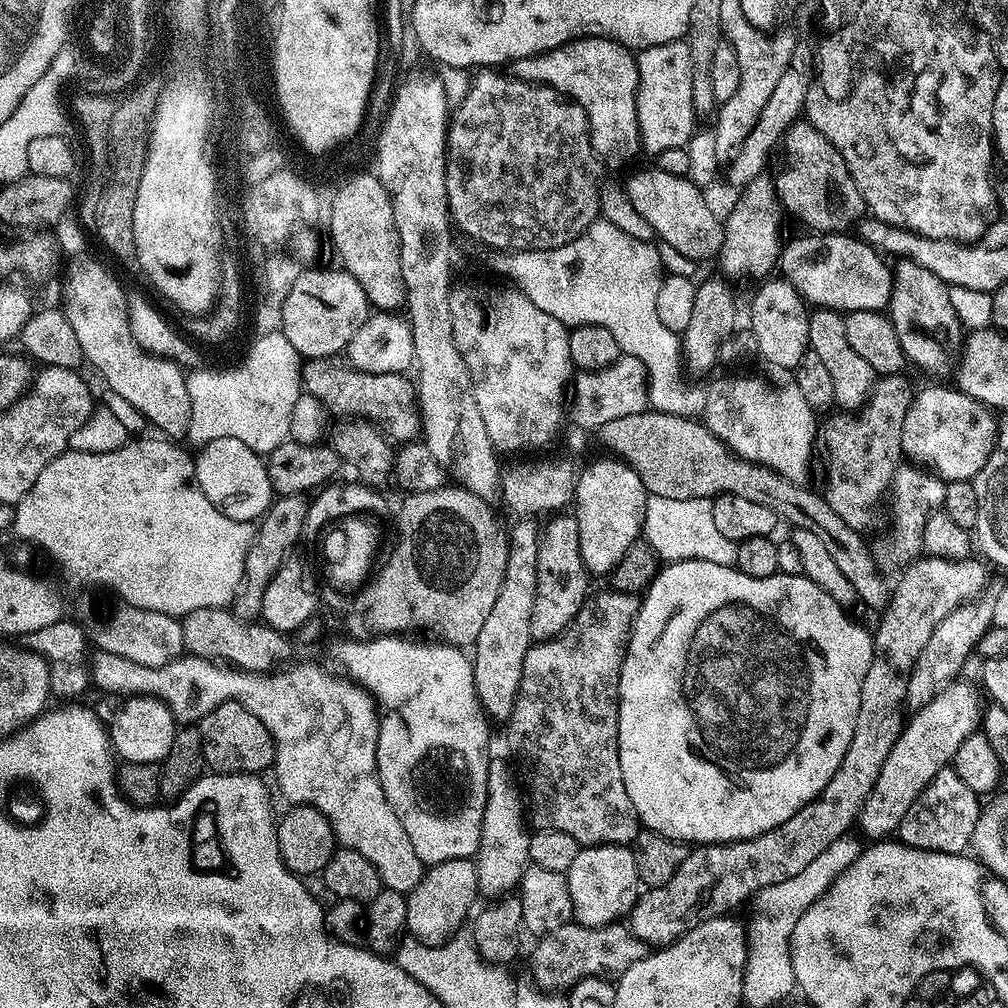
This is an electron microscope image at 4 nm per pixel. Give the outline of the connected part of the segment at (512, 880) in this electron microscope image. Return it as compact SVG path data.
M492 762L488 766L488 812L482 814L482 838L475 855L478 859L479 891L484 894L511 893L514 886L519 885L524 871L530 867L528 858L530 824L527 819L520 820L522 788L519 783L516 785L512 781L514 768L511 763L508 764Z

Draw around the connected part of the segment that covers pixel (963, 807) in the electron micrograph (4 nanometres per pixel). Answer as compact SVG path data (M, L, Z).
M951 766L938 770L910 810L906 810L906 818L902 818L898 829L899 843L921 852L963 853L963 848L971 845L974 826L982 811L980 800L981 797L958 778Z

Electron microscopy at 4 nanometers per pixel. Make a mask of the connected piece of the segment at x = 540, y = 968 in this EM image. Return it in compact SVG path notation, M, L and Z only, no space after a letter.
M573 922L558 926L558 930L549 936L539 937L535 944L530 974L548 990L567 990L582 978L591 976L619 978L623 972L630 970L630 966L634 966L634 962L646 958L650 951L649 945L638 940L631 927L624 922L608 924L604 928L591 928Z

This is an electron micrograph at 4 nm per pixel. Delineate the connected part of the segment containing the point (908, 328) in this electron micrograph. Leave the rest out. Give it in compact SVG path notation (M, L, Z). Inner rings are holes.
M899 261L893 267L893 282L888 315L909 363L916 362L922 366L927 361L938 362L944 359L946 354L956 351L959 346L961 349L964 327L952 307L949 285L922 266L908 261ZM928 350L932 350L933 354Z

